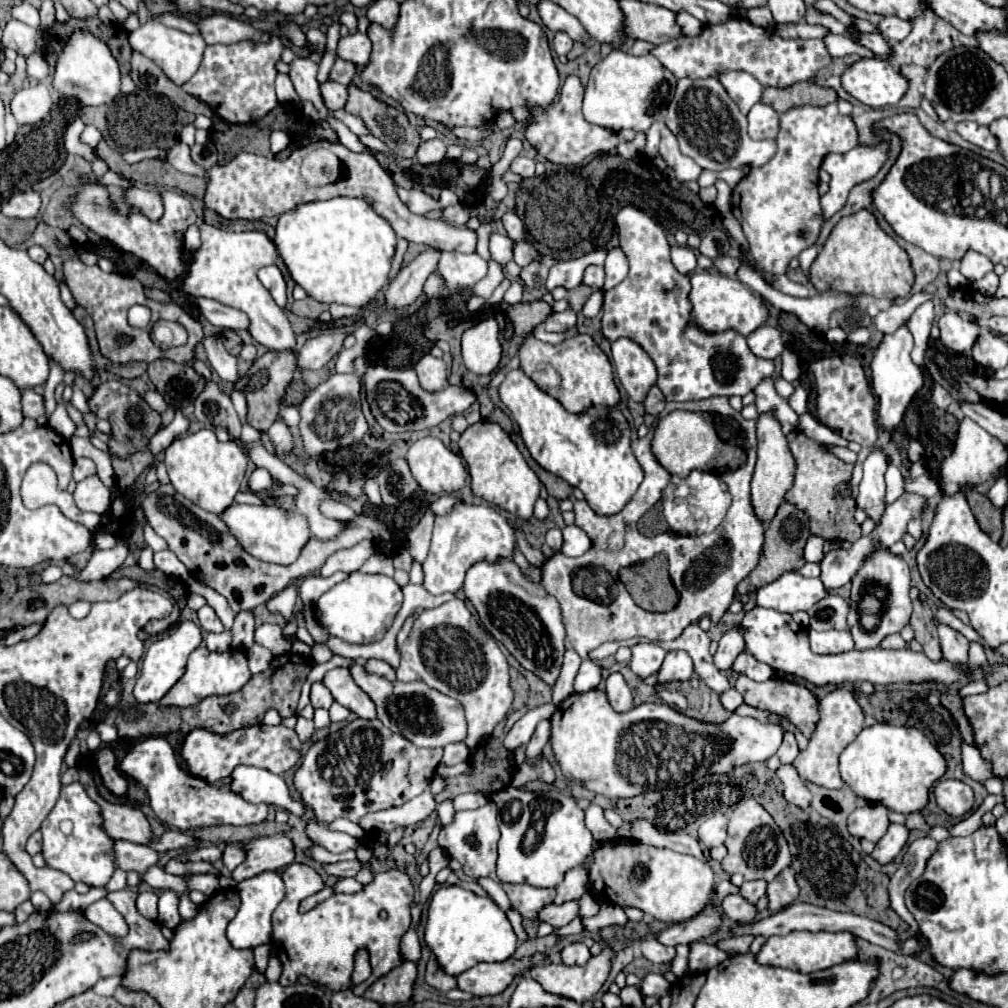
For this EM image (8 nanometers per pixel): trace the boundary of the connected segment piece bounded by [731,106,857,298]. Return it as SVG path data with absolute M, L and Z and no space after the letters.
M797 106L779 118L777 152L775 156L759 168L751 168L749 174L733 188L731 210L741 222L743 234L751 246L751 262L761 272L763 280L789 296L807 298L811 290L799 286L785 276L789 262L799 256L799 252L817 242L819 230L823 226L823 216L819 208L819 166L829 152L849 152L857 146L857 128L851 116L837 116L835 122L825 122L823 108L817 106Z

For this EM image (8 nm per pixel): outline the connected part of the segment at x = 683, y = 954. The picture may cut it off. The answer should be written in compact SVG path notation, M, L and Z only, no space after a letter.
M685 944L677 946L677 956L671 962L671 966L669 966L669 970L675 972L677 976L681 976L681 974L687 972L687 954L689 954L689 946L685 946Z

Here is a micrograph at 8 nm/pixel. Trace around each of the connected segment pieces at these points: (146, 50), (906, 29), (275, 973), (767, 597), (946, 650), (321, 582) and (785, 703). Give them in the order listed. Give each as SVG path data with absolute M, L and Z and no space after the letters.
M149 20L147 24L129 32L129 44L133 50L137 50L143 56L147 56L149 60L153 60L179 86L183 86L197 72L197 68L201 66L201 60L203 60L203 50L207 46L199 34L195 34L195 36L185 34L181 30L169 28L161 22L155 22L155 20Z
M885 16L883 22L879 24L881 34L889 42L901 42L911 32L911 26L913 26L913 20L903 20L899 16Z
M271 958L269 966L265 970L265 978L267 978L267 982L277 982L279 976L281 976L281 962L277 958Z
M787 572L779 580L759 588L755 592L755 604L793 614L797 610L809 610L823 600L827 590L819 578L805 578L799 572Z
M939 624L939 640L941 640L941 650L943 658L949 660L955 666L965 668L967 666L967 652L969 652L969 640L955 632L953 628Z
M337 572L329 578L317 578L317 576L309 576L303 580L303 584L299 586L299 596L301 596L301 602L303 606L307 608L313 608L315 606L315 600L319 600L319 596L323 592L327 592L331 586L335 586L337 582L345 580L347 574L345 572Z
M739 676L735 688L743 696L743 702L747 706L753 706L753 708L759 708L759 710L783 716L805 738L811 738L811 734L813 734L813 730L815 730L815 726L819 722L819 702L817 702L817 698L805 686L789 682L789 680L781 680L781 678L771 678L771 680L765 680L765 682L755 682L755 680L747 678L747 676Z

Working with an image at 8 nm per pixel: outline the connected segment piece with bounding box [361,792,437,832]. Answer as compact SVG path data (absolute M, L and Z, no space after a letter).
M423 792L421 796L417 796L415 800L409 800L407 804L399 806L399 808L389 808L383 812L373 812L367 814L361 820L361 828L371 832L371 830L391 830L397 826L411 826L417 822L423 822L433 810L435 810L437 802L435 796L431 792Z

